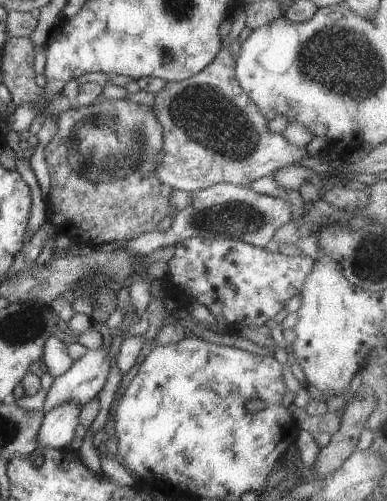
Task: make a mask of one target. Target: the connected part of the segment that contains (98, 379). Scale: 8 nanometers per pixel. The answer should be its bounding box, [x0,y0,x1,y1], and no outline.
[41,344,111,414]

